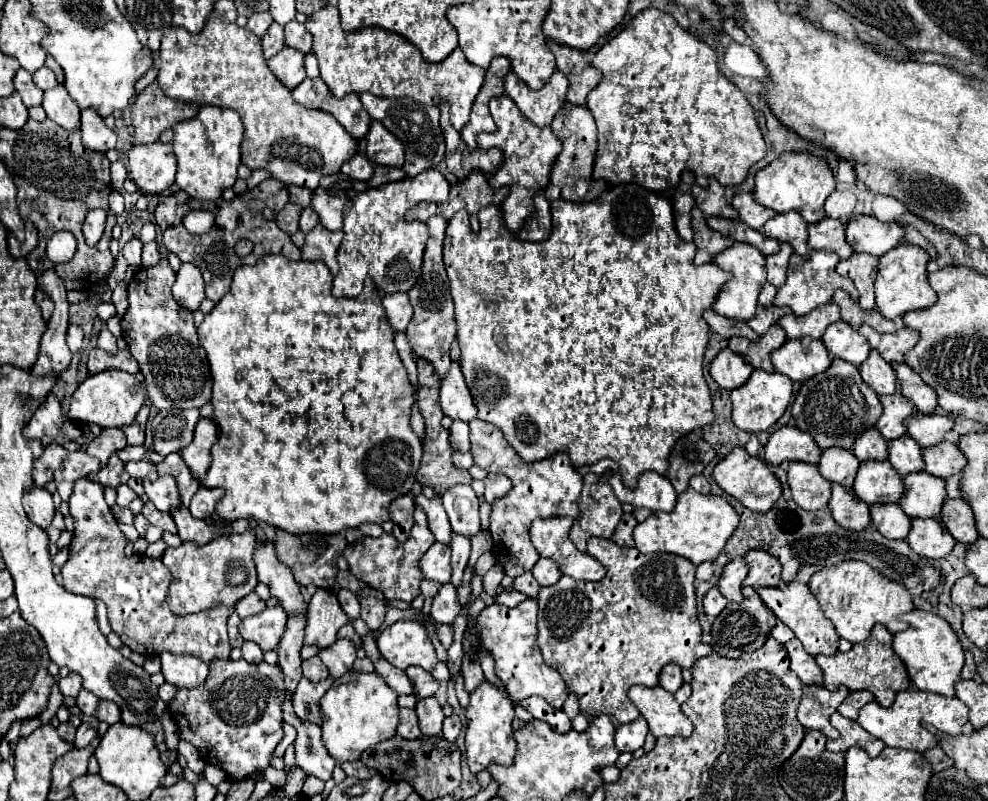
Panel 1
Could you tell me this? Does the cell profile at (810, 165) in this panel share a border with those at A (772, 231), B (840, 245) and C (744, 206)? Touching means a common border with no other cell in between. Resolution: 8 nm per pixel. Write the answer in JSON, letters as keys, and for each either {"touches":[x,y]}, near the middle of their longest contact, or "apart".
{"A":{"touches":[795,212]},"B":{"touches":[818,220]},"C":{"touches":[763,204]}}

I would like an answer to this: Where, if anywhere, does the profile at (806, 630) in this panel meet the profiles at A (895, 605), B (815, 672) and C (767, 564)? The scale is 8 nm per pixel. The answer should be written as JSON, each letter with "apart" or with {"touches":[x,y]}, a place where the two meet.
{"A":{"touches":[823,610]},"B":{"touches":[804,648]},"C":{"touches":[768,586]}}

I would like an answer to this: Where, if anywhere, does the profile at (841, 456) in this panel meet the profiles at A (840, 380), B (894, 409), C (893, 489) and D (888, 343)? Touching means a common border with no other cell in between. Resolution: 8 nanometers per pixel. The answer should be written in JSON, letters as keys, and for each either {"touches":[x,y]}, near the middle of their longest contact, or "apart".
{"A":{"touches":[837,446]},"B":"apart","C":{"touches":[856,474]},"D":"apart"}

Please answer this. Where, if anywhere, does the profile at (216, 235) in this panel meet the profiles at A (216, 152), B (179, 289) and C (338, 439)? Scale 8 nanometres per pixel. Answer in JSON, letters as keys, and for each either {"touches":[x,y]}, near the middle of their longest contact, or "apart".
{"A":{"touches":[195,197]},"B":{"touches":[201,274]},"C":{"touches":[254,264]}}

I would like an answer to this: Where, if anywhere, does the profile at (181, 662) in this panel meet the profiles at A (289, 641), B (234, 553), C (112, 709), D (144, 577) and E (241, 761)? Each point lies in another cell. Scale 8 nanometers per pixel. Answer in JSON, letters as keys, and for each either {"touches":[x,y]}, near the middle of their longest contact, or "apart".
{"A":"apart","B":"apart","C":"apart","D":{"touches":[186,653]},"E":{"touches":[199,683]}}

